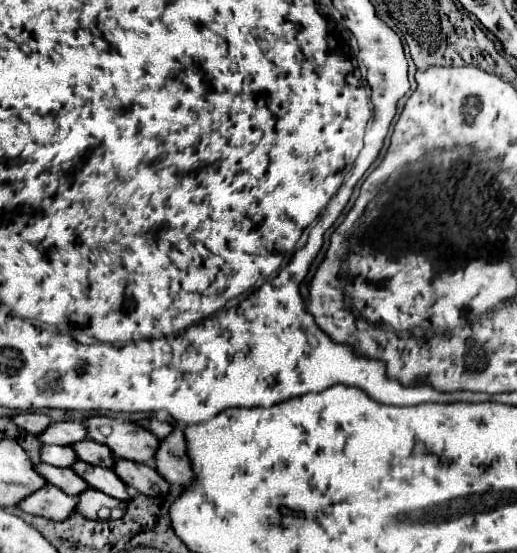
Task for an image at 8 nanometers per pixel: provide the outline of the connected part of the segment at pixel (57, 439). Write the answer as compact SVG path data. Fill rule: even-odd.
M64 421L64 423L50 423L44 433L38 435L44 445L72 445L76 441L86 439L86 429L78 421Z

